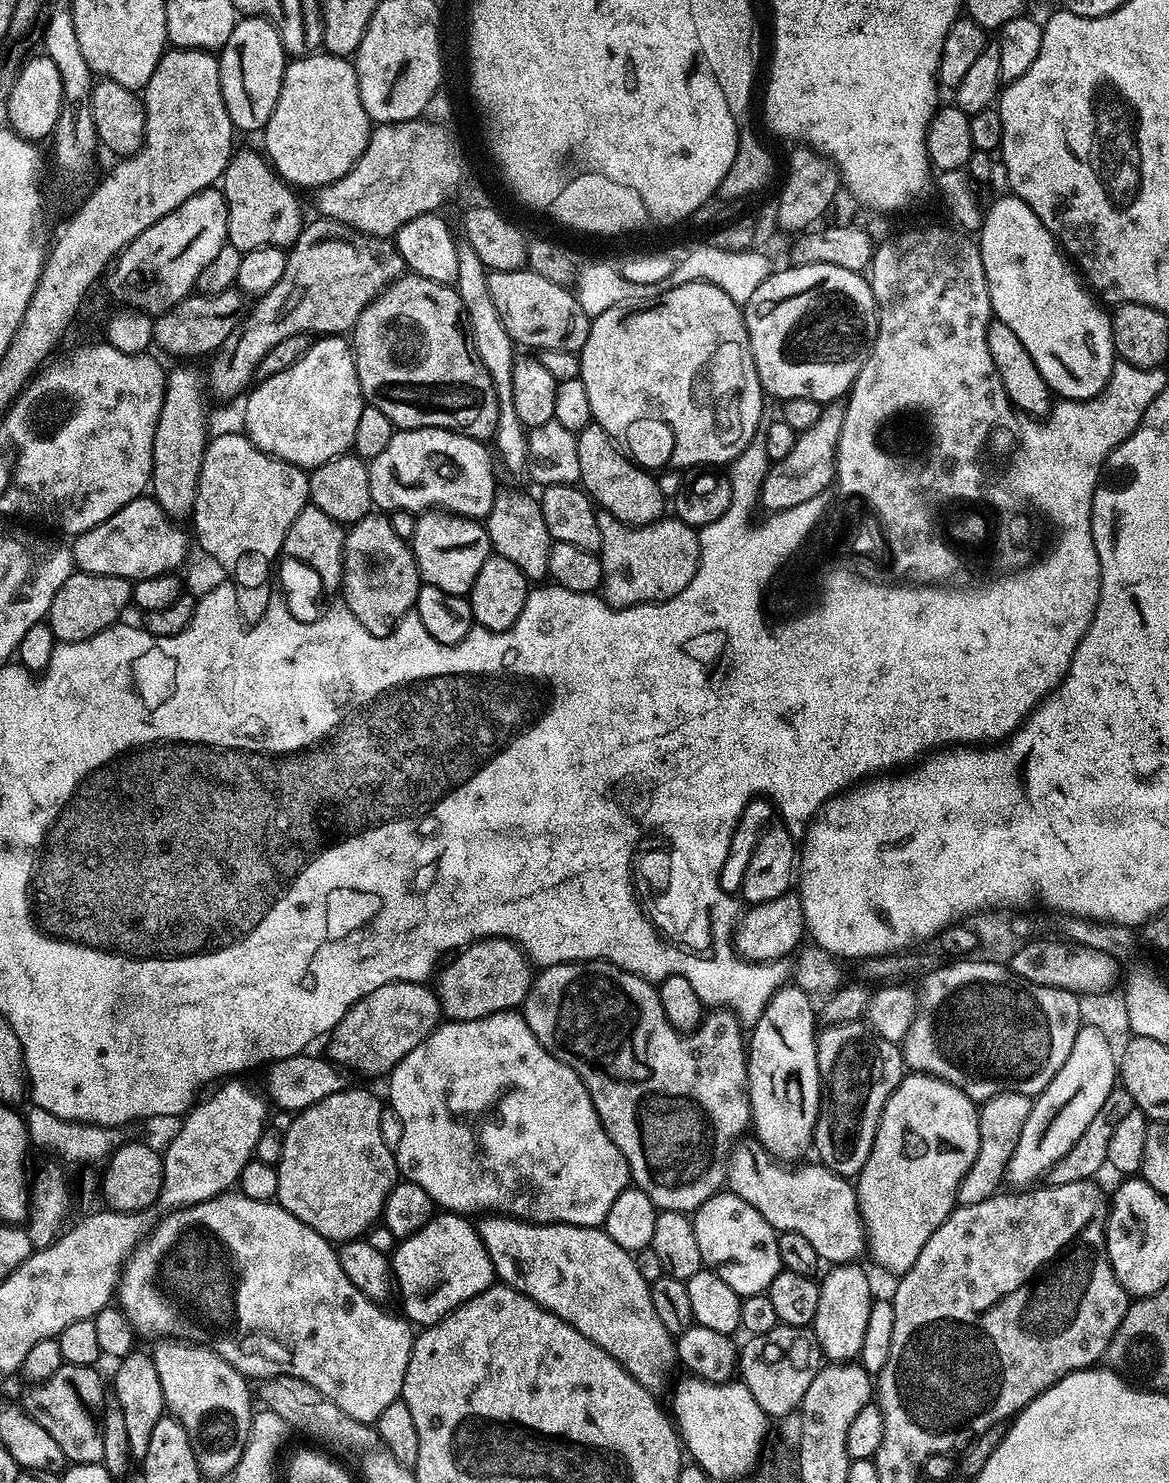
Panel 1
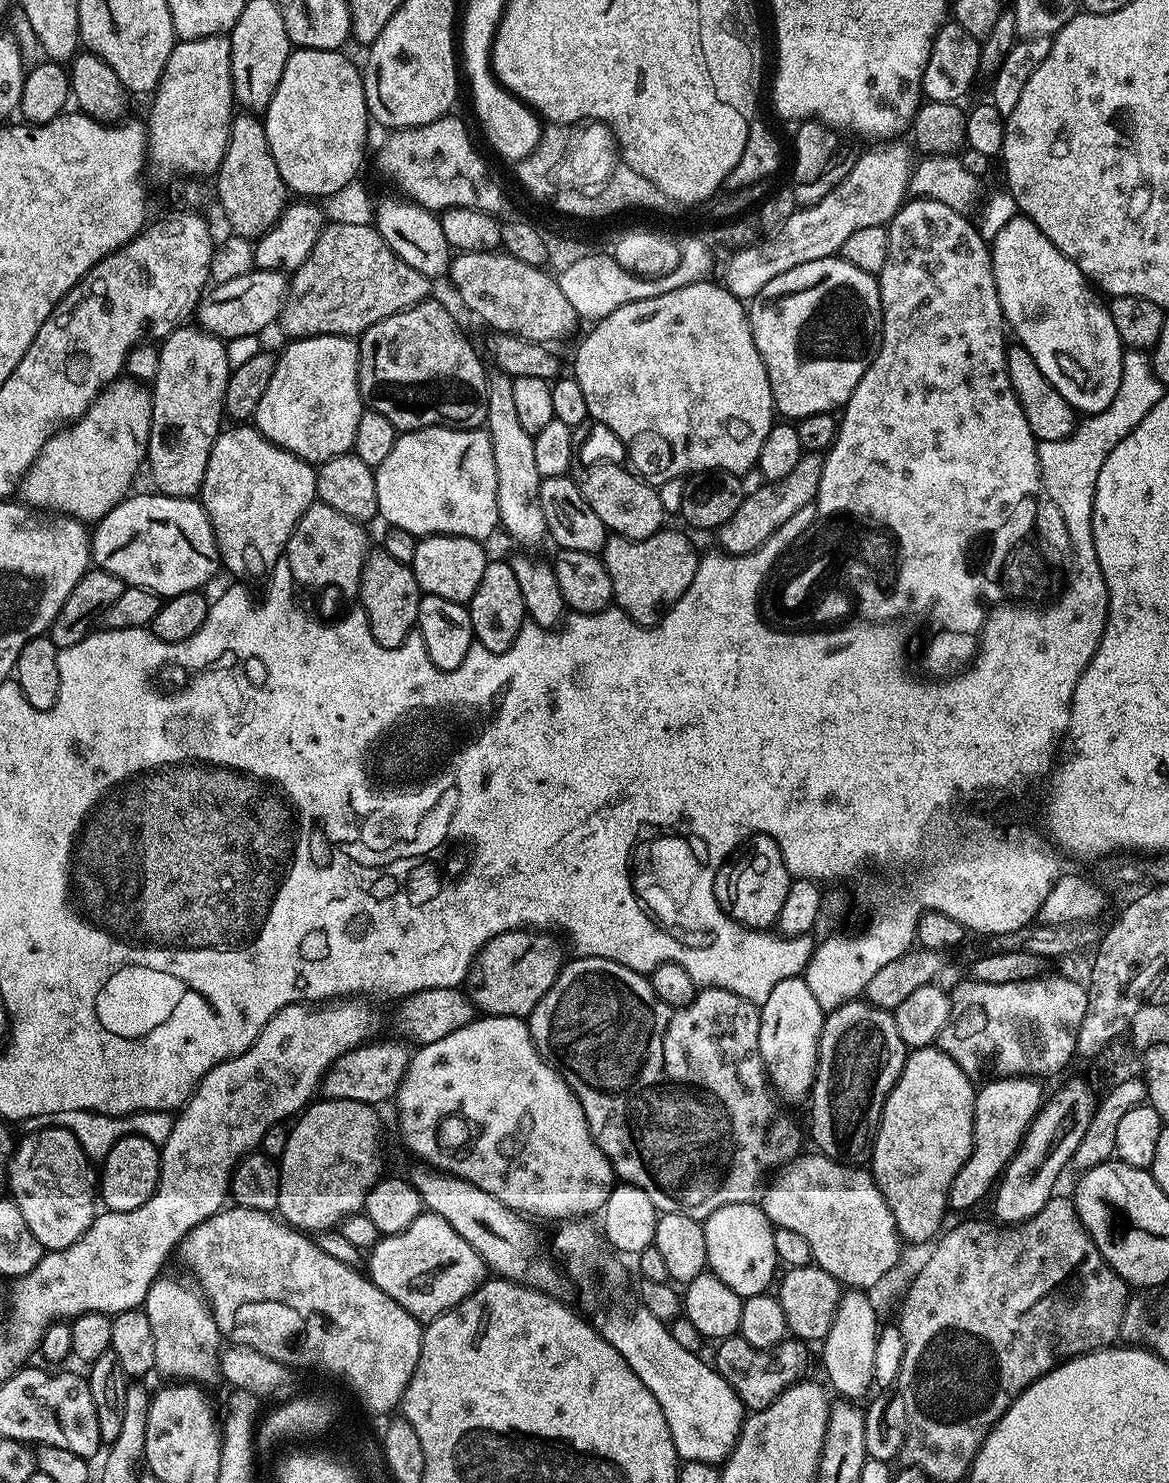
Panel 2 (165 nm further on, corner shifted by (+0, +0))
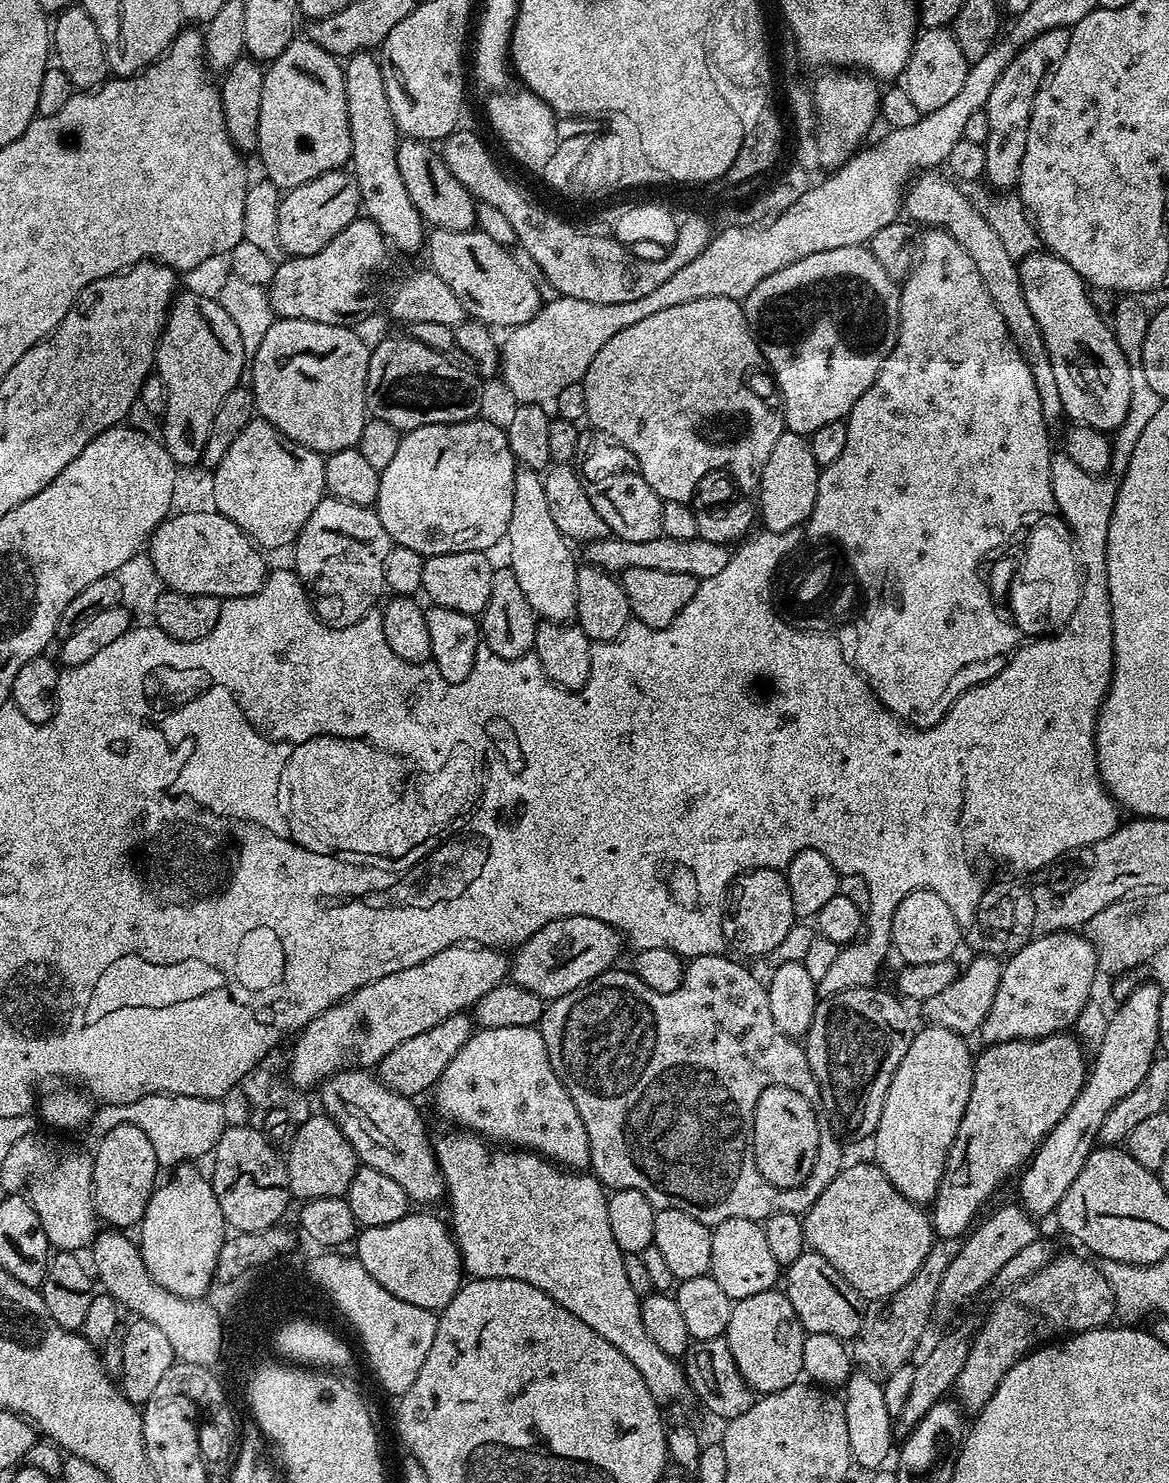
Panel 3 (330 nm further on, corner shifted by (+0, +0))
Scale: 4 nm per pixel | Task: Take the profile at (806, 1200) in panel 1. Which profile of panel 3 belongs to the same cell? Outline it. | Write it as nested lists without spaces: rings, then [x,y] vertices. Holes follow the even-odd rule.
[[[852,1164],[841,1168],[839,1174],[809,1204],[808,1213],[803,1213],[804,1238],[807,1247],[817,1252],[858,1294],[868,1302],[879,1302],[892,1296],[922,1266],[926,1254],[930,1254],[934,1243],[934,1229],[929,1213],[921,1205],[907,1200],[886,1178],[886,1174],[875,1164]]]

